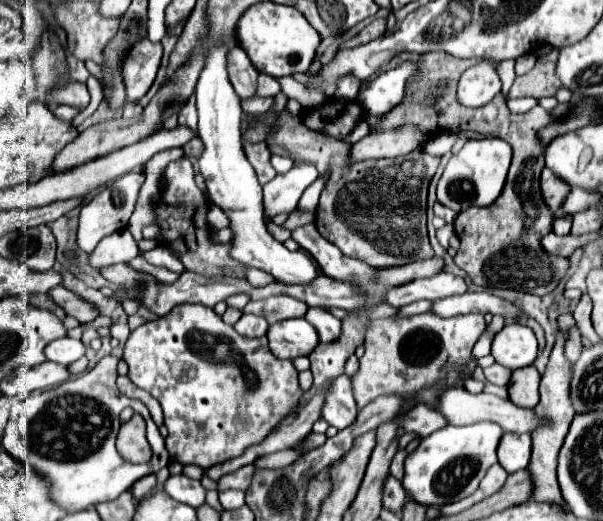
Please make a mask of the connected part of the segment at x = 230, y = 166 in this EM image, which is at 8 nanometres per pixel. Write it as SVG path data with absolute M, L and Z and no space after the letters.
M231 40L225 46L219 46L209 52L207 64L199 76L195 94L197 94L197 110L199 110L199 138L205 144L205 150L199 158L199 168L201 174L207 182L209 196L215 206L219 206L227 218L229 218L229 228L233 232L231 238L231 256L233 260L253 266L259 270L265 270L277 278L277 282L283 284L309 284L317 276L317 270L313 268L311 258L303 252L291 252L287 250L281 242L277 242L265 228L265 218L263 218L263 202L261 202L261 184L257 182L255 170L249 164L243 144L241 144L241 104L239 96L235 94L233 86L229 84L227 78L227 52L237 46L235 40Z

